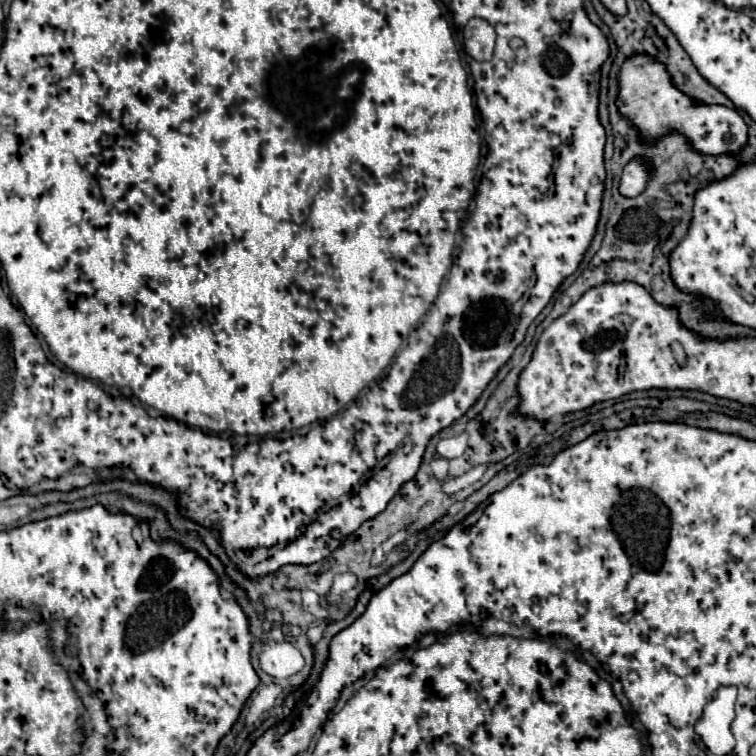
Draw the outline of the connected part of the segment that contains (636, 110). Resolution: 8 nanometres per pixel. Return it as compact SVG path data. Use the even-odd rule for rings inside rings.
M637 55L623 63L619 87L619 111L633 121L645 139L655 139L675 129L687 135L697 151L711 153L711 133L747 131L743 117L735 109L727 109L723 105L693 105L689 97L671 85L671 77L665 67L647 55Z

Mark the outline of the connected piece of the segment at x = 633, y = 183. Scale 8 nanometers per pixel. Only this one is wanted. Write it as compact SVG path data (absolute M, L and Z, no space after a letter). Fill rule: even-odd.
M639 157L631 159L621 175L621 195L637 197L647 189L647 177L651 177L651 169L647 169L647 161L639 161Z

